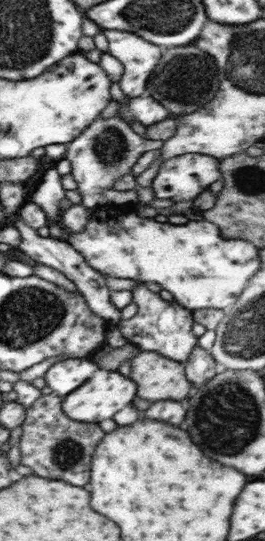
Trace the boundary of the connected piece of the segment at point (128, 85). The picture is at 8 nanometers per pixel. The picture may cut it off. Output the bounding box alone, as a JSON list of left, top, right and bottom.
[102,29,162,97]

